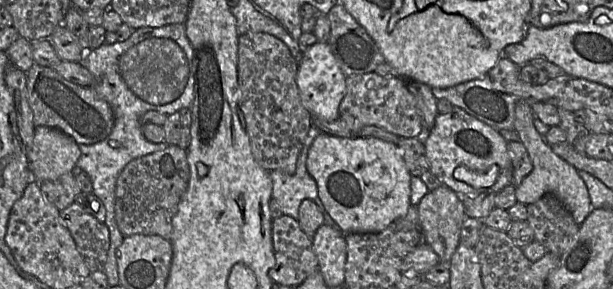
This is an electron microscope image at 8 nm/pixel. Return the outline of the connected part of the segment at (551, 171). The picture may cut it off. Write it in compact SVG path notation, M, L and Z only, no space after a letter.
M517 103L513 129L519 141L526 148L533 165L532 171L516 187L517 201L529 205L546 194L553 194L570 211L575 222L580 225L593 210L587 186L580 177L579 171L552 151L545 137L534 127L533 120L534 114L530 104Z

